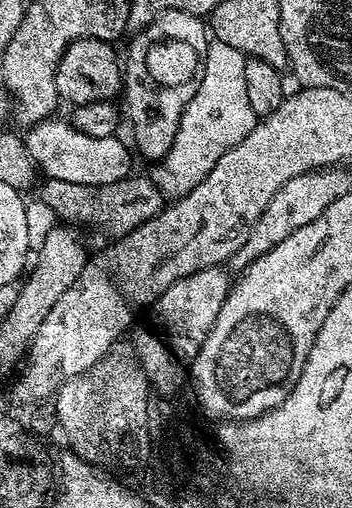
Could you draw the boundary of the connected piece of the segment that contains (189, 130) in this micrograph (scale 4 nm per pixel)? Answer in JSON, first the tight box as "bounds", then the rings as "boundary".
{"bounds":[158,39,257,198],"boundary":[[[212,39],[207,46],[207,59],[203,62],[203,74],[199,77],[199,85],[183,108],[181,120],[177,126],[177,134],[173,138],[173,146],[158,161],[161,179],[161,191],[164,197],[178,198],[189,190],[193,190],[210,174],[225,154],[237,142],[241,142],[255,128],[257,117],[253,106],[249,106],[249,90],[245,86],[245,62],[248,57],[241,50],[235,50],[224,42]]]}

